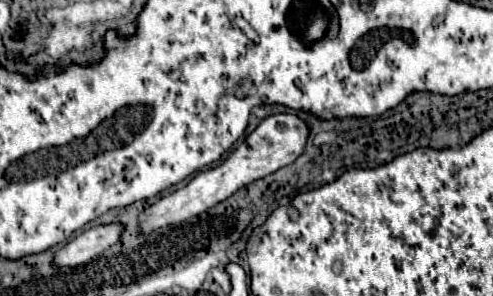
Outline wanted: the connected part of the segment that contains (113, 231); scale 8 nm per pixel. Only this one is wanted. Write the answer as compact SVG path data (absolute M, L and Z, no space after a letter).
M114 223L90 227L88 231L70 239L62 249L58 249L52 265L54 267L78 267L78 265L88 263L88 259L94 259L96 255L100 255L108 245L114 245L118 241L120 231L122 227Z

